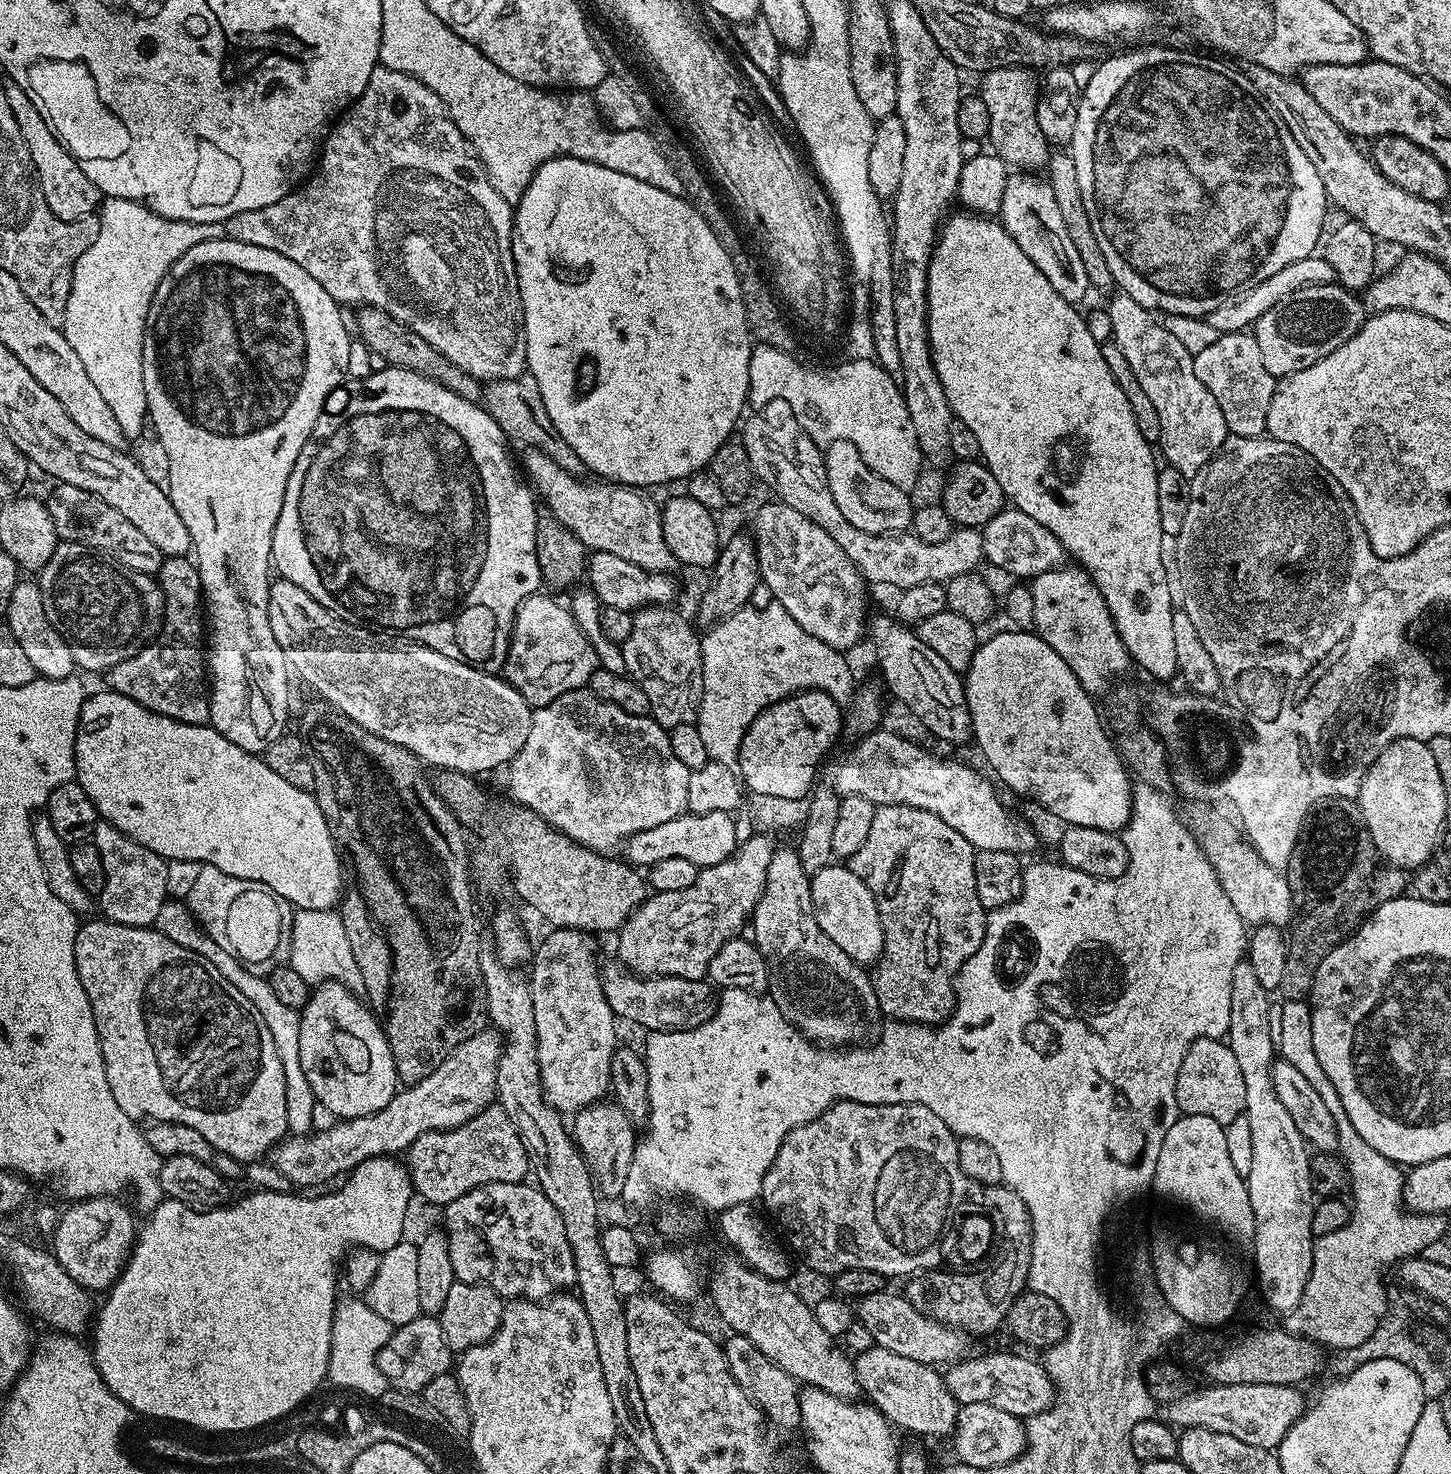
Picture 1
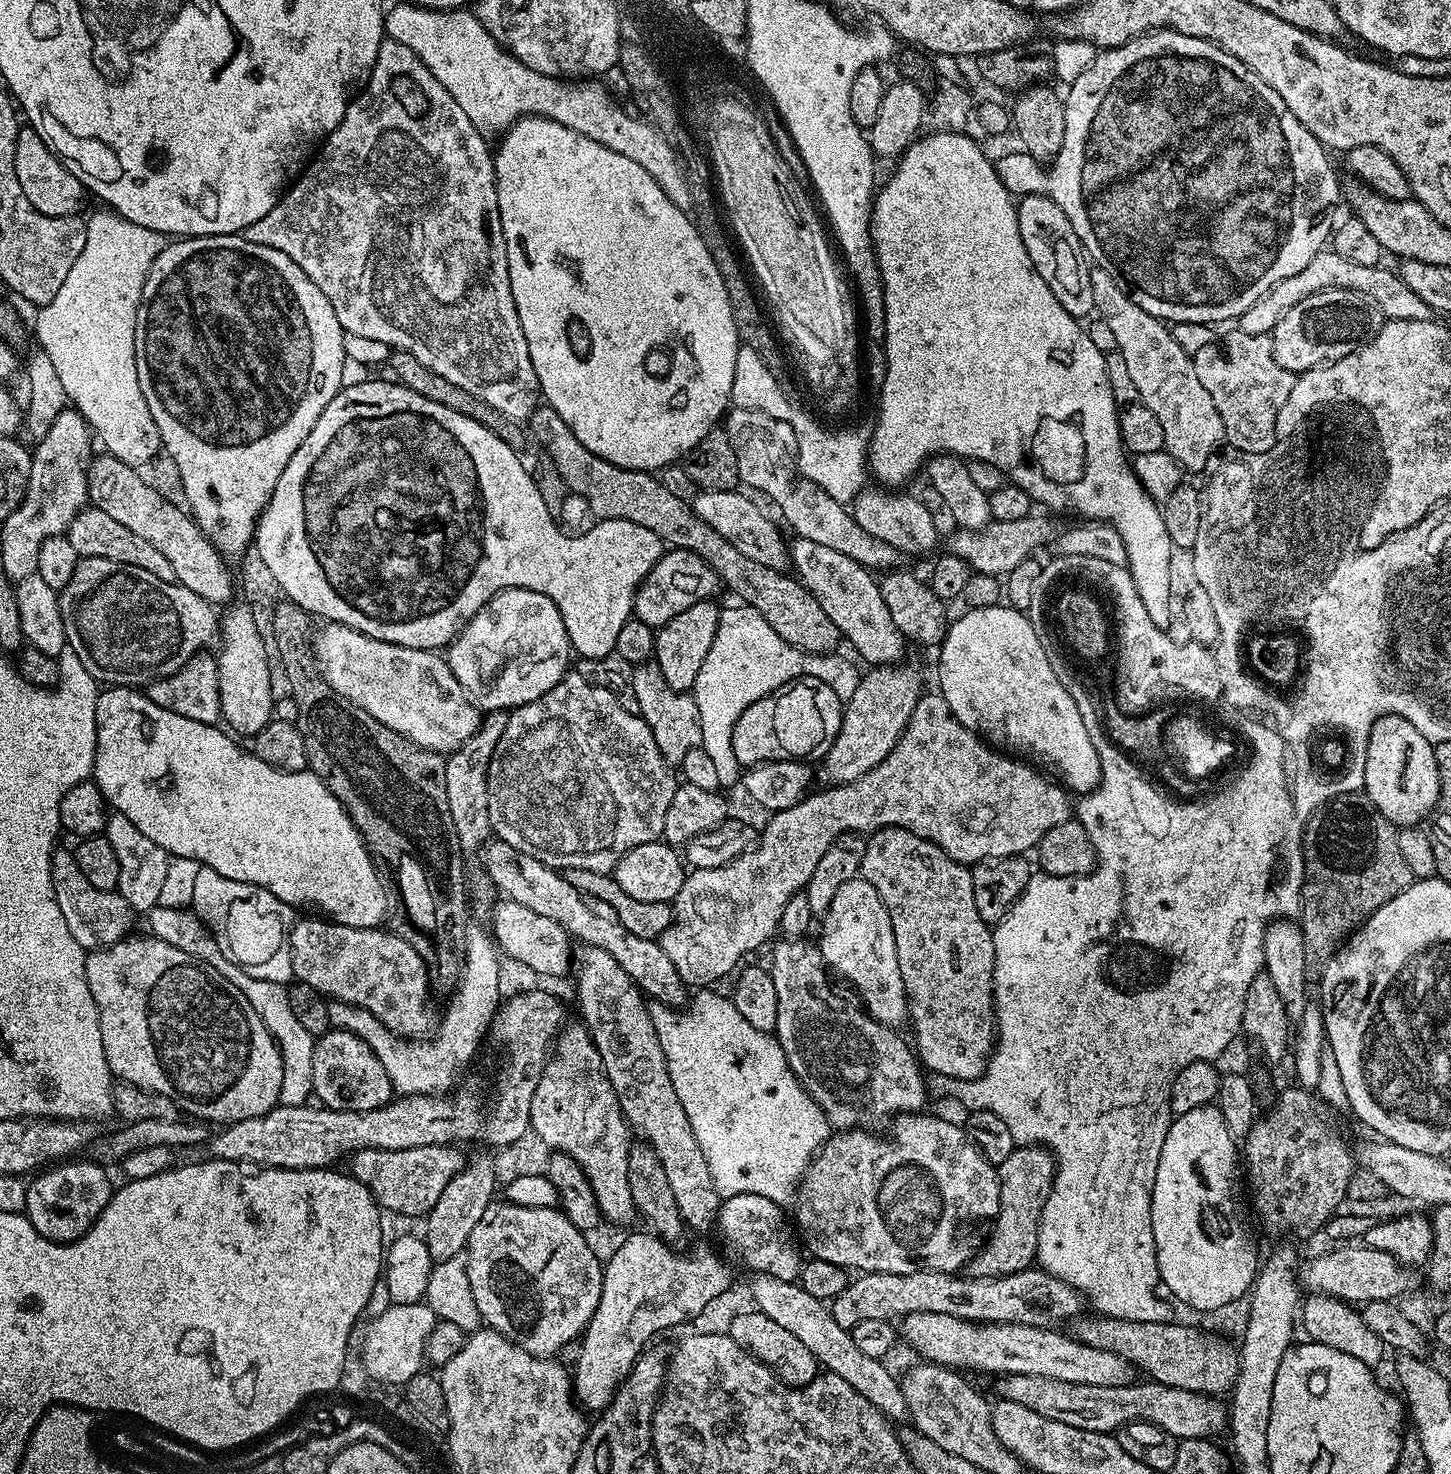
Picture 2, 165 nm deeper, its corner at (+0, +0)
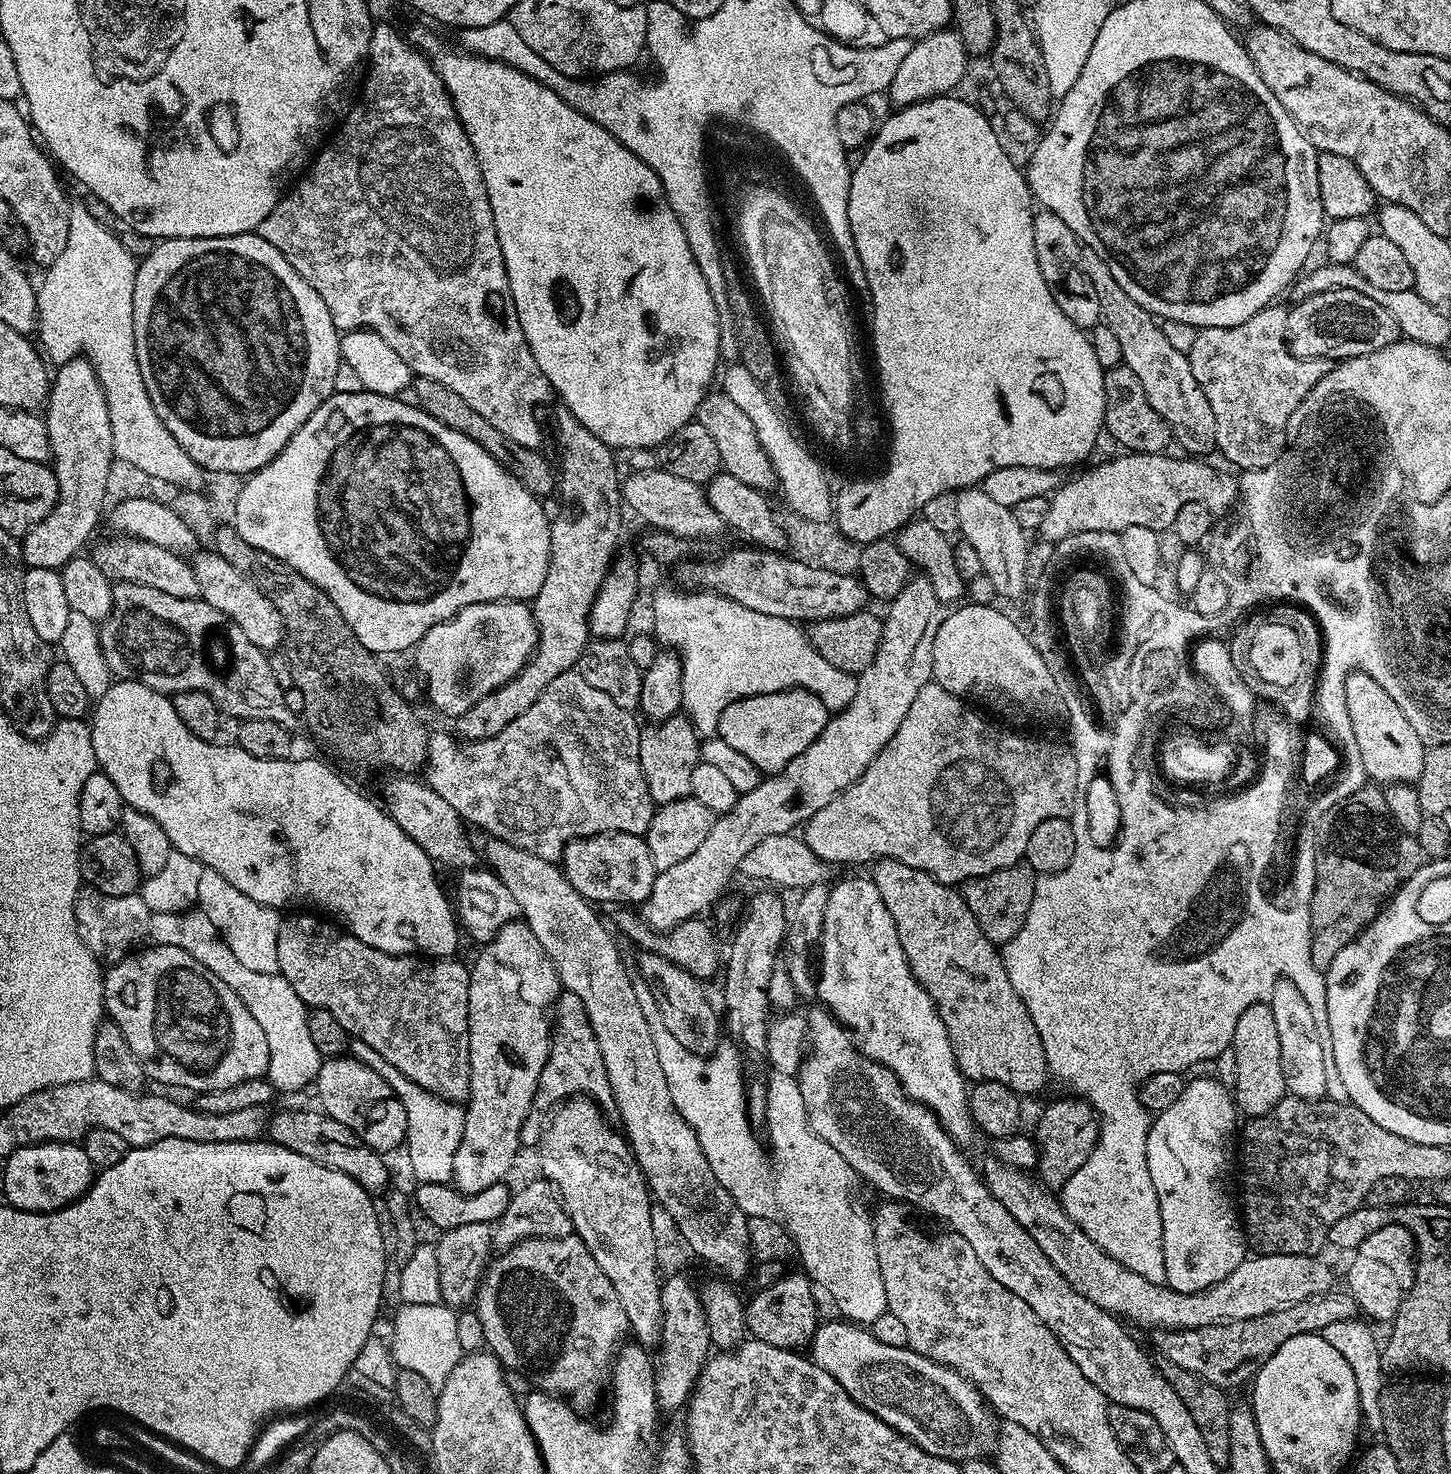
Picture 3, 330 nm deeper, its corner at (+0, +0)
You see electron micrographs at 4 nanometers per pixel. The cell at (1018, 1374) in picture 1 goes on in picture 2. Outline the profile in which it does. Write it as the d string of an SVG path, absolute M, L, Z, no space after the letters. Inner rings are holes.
M1034 1374L1005 1375L996 1384L999 1399L1018 1402L1050 1418L1054 1422L1066 1422L1066 1426L1078 1426L1078 1430L1115 1433L1123 1424L1132 1420L1145 1420L1181 1440L1207 1440L1225 1431L1230 1420L1227 1407L1220 1405L1215 1396L1203 1396L1200 1392L1178 1390L1174 1386L1162 1386L1155 1382L1126 1386L1082 1386L1078 1382L1058 1382L1054 1378L1038 1378Z

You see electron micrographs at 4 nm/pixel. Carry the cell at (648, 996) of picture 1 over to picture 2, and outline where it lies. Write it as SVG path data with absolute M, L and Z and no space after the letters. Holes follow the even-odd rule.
M501 899L499 903L492 912L490 936L505 957L508 955L514 963L540 976L564 976L568 967L570 972L574 964L574 944L566 929L542 914L534 914L527 906L518 906L513 900Z

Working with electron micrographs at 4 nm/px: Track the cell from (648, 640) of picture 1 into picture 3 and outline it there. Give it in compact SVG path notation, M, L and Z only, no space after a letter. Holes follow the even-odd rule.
M677 714L669 720L662 720L645 727L640 734L640 761L642 762L642 774L646 778L646 786L650 792L653 805L670 804L675 800L691 797L690 774L694 774L694 766L701 763L700 745L702 737L688 719L687 715Z

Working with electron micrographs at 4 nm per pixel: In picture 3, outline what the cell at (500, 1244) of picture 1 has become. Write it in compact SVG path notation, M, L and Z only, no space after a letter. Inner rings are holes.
M573 1234L566 1238L520 1240L497 1256L500 1257L487 1265L474 1301L474 1311L482 1318L487 1351L499 1358L509 1373L521 1372L528 1376L539 1391L573 1401L592 1400L603 1388L605 1391L617 1351L630 1329L626 1310L622 1310L614 1286L610 1286L610 1278L606 1278L602 1266L594 1262L594 1254Z

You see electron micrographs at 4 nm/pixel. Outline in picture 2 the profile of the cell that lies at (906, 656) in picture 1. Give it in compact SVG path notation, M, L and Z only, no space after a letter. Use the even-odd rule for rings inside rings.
M796 536L793 541L790 544L790 564L793 569L796 567L795 575L804 588L810 590L814 598L818 598L818 606L830 614L830 622L838 626L846 644L867 665L899 663L906 639L898 626L894 626L890 610L886 610L879 579L869 569L854 562L854 558L841 554L839 550L830 550L830 546L821 546L819 542L810 542L810 538L801 536Z

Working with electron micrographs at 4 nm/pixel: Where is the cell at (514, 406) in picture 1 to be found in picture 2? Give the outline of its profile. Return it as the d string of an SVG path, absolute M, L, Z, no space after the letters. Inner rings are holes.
M538 406L526 421L527 431L541 445L543 452L553 459L555 466L569 493L580 495L586 500L589 513L596 520L629 520L638 522L638 526L646 526L646 530L654 530L665 545L681 548L687 552L698 554L716 572L717 581L724 584L736 596L741 596L747 607L753 608L759 616L770 622L770 630L778 634L792 648L803 652L832 654L842 644L838 626L830 622L830 614L818 606L818 598L806 590L799 579L787 571L770 566L762 566L762 562L754 562L754 558L746 558L738 546L726 542L718 530L692 511L689 501L678 498L662 486L659 475L651 472L639 472L629 468L614 466L614 462L606 462L606 458L598 458L558 418L554 409ZM532 431L532 432L531 432ZM789 574L789 576L787 576Z

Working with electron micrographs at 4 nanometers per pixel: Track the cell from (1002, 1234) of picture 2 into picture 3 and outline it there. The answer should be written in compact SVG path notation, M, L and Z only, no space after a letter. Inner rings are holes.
M1079 1098L1056 1100L1044 1108L1044 1113L1036 1120L1034 1139L1040 1149L1038 1179L1041 1184L1052 1190L1063 1188L1064 1182L1090 1158L1100 1133L1100 1121L1092 1105Z

